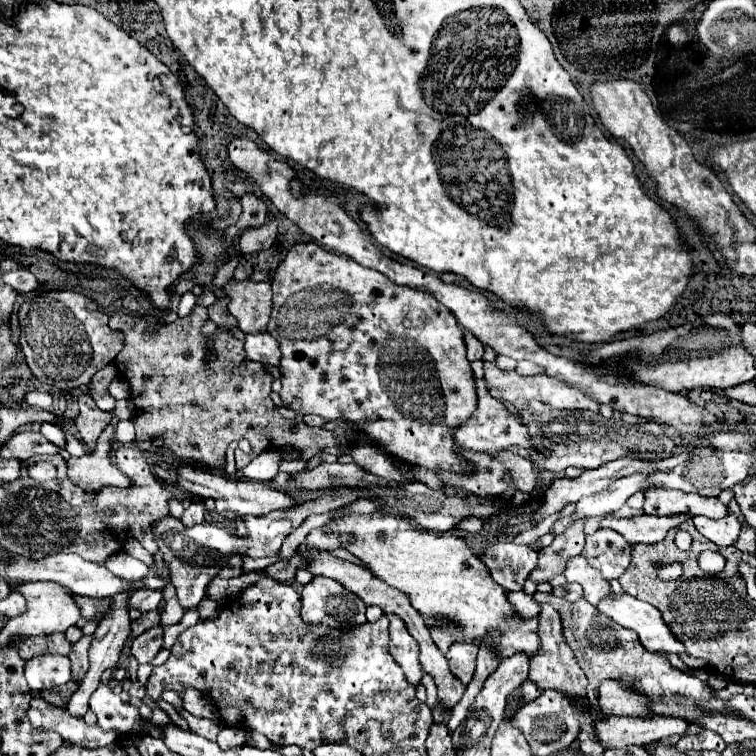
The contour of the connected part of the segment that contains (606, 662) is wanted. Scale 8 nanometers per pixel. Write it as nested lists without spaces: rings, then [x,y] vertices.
[[[538,591],[534,593],[534,599],[538,603],[552,605],[560,613],[562,627],[564,627],[564,639],[570,645],[570,649],[574,651],[574,657],[576,657],[580,669],[586,673],[588,697],[598,695],[598,683],[602,679],[620,679],[624,683],[634,683],[638,689],[646,691],[648,695],[680,693],[680,695],[688,695],[692,699],[710,699],[712,697],[710,689],[704,681],[700,681],[684,671],[678,671],[676,667],[670,665],[668,659],[642,649],[636,633],[620,627],[610,617],[602,615],[594,605],[586,603],[586,599],[568,603],[550,593],[538,593]]]

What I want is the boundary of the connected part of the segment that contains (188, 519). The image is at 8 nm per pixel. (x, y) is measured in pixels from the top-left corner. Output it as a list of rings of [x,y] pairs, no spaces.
[[[192,503],[184,515],[182,515],[182,523],[186,527],[192,527],[192,525],[198,525],[198,523],[204,523],[206,521],[206,509],[202,503]]]

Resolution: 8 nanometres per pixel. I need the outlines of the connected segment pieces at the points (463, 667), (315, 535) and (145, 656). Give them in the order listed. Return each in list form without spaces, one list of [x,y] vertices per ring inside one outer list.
[[[454,643],[450,651],[446,653],[446,659],[450,663],[450,671],[466,685],[476,669],[476,655],[478,655],[478,645],[474,643]]]
[[[326,525],[318,531],[312,531],[308,537],[306,537],[306,545],[314,545],[318,549],[326,549],[326,551],[336,551],[340,549],[342,545],[338,545],[338,537],[326,533]]]
[[[152,627],[138,635],[132,641],[132,655],[138,659],[138,663],[148,663],[156,657],[156,653],[162,647],[162,627]]]

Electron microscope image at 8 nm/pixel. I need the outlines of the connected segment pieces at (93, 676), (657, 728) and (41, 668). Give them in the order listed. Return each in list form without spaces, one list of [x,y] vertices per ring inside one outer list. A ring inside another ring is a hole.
[[[126,591],[126,593],[116,593],[114,597],[110,597],[110,601],[114,601],[114,613],[110,613],[110,617],[106,617],[106,621],[100,621],[98,623],[98,629],[94,631],[94,639],[92,639],[92,645],[90,645],[90,667],[86,671],[86,677],[82,679],[78,691],[70,697],[70,701],[66,703],[66,711],[74,717],[84,717],[86,711],[88,711],[88,699],[90,695],[98,689],[100,685],[100,677],[106,669],[112,669],[118,665],[118,657],[120,657],[120,651],[130,635],[130,615],[128,615],[128,605],[126,601],[130,601],[130,593],[134,591]]]
[[[610,717],[610,719],[600,719],[596,725],[598,741],[602,741],[604,749],[646,745],[650,741],[658,741],[674,733],[684,733],[686,727],[688,727],[686,719],[676,719],[676,717],[650,717],[650,719]]]
[[[38,653],[26,661],[26,681],[32,691],[50,689],[70,681],[72,665],[70,659],[58,653]]]

